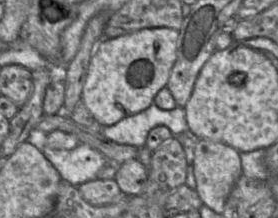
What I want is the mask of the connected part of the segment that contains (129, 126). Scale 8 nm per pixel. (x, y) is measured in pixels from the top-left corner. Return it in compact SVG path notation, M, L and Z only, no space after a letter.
M154 103L147 109L127 116L114 125L104 126L101 133L107 140L138 148L138 159L148 171L151 162L151 153L145 147L149 131L158 126L168 127L175 136L188 129L183 108L176 106L172 110L161 110Z

